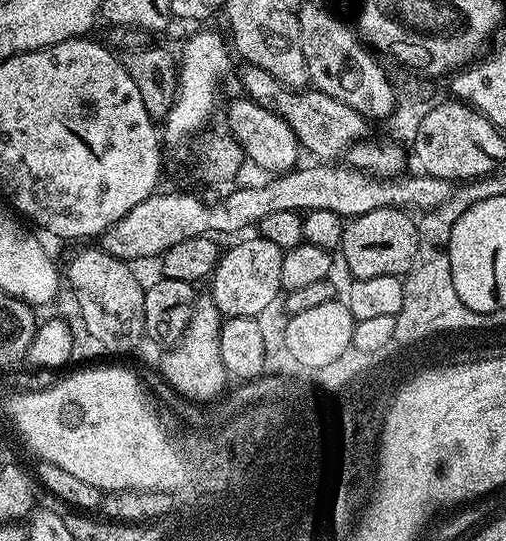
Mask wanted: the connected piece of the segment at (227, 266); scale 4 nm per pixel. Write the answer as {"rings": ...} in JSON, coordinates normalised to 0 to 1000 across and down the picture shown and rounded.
{"rings":[[[512,434],[492,436],[476,442],[486,445],[447,458],[421,497],[417,547],[439,588],[506,588],[520,567],[557,540],[551,508],[559,495],[559,462],[543,457],[536,442],[520,442]]]}

